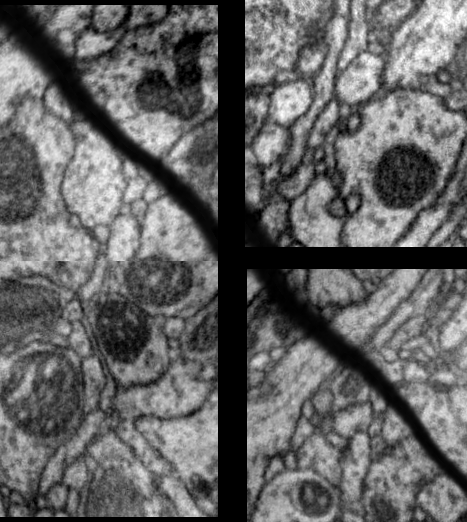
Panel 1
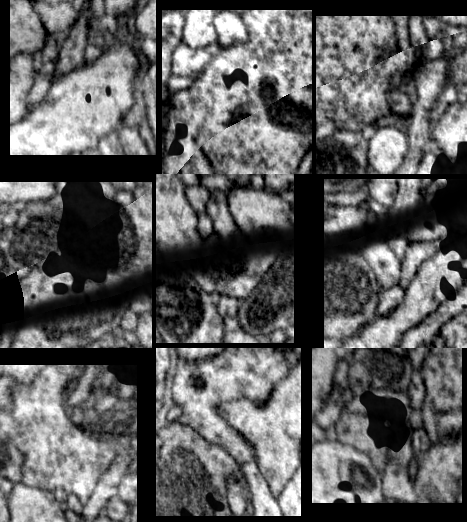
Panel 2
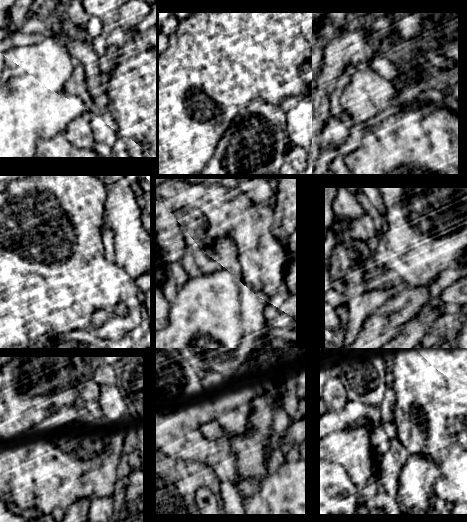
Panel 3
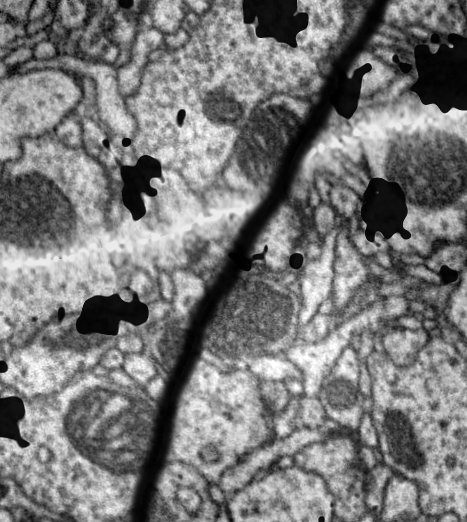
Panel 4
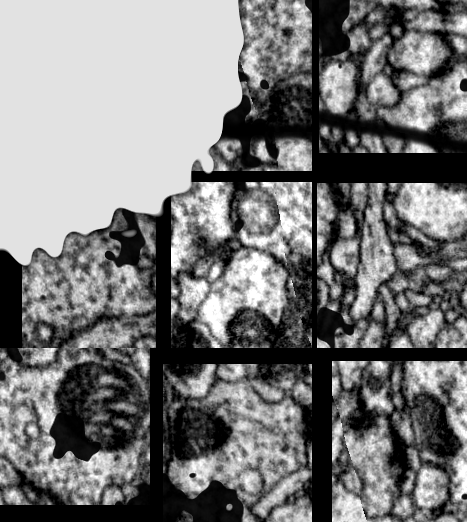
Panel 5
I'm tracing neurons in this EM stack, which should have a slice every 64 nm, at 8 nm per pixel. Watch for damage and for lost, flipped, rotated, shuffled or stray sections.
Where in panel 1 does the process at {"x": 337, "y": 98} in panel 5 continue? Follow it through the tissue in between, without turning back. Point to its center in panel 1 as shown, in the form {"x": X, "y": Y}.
{"x": 290, "y": 101}

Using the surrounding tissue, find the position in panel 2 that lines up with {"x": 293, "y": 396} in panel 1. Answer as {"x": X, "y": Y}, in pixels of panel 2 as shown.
{"x": 328, "y": 363}

